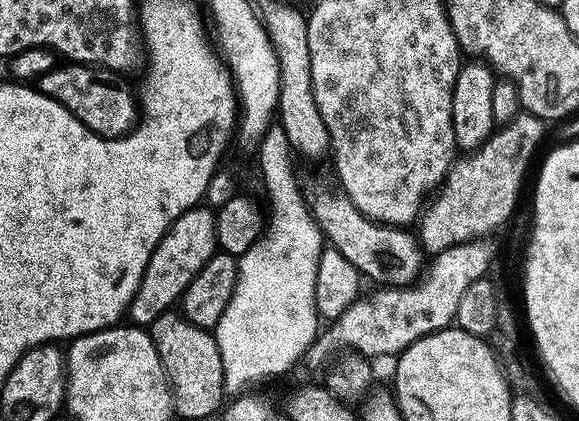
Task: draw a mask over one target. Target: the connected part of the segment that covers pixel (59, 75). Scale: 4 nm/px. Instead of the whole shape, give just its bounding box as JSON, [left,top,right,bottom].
[38,63,138,140]

